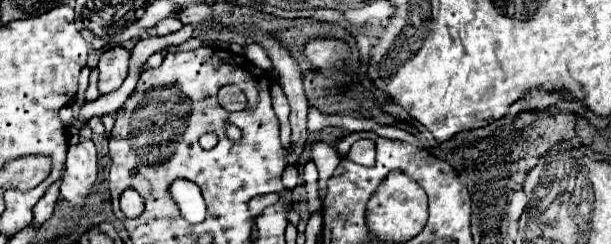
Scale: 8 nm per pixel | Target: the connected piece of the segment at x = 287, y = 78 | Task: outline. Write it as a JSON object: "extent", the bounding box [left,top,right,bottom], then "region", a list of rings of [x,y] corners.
{"extent":[253,32,307,166],"region":[[[255,32],[253,40],[263,46],[273,62],[273,68],[279,72],[281,76],[281,88],[285,92],[285,96],[289,98],[291,104],[291,152],[287,154],[287,164],[289,166],[299,166],[299,158],[301,152],[307,146],[307,98],[303,92],[303,82],[301,82],[301,72],[297,62],[291,58],[291,54],[281,48],[281,44],[271,36],[271,34],[263,34],[263,32]]]}

